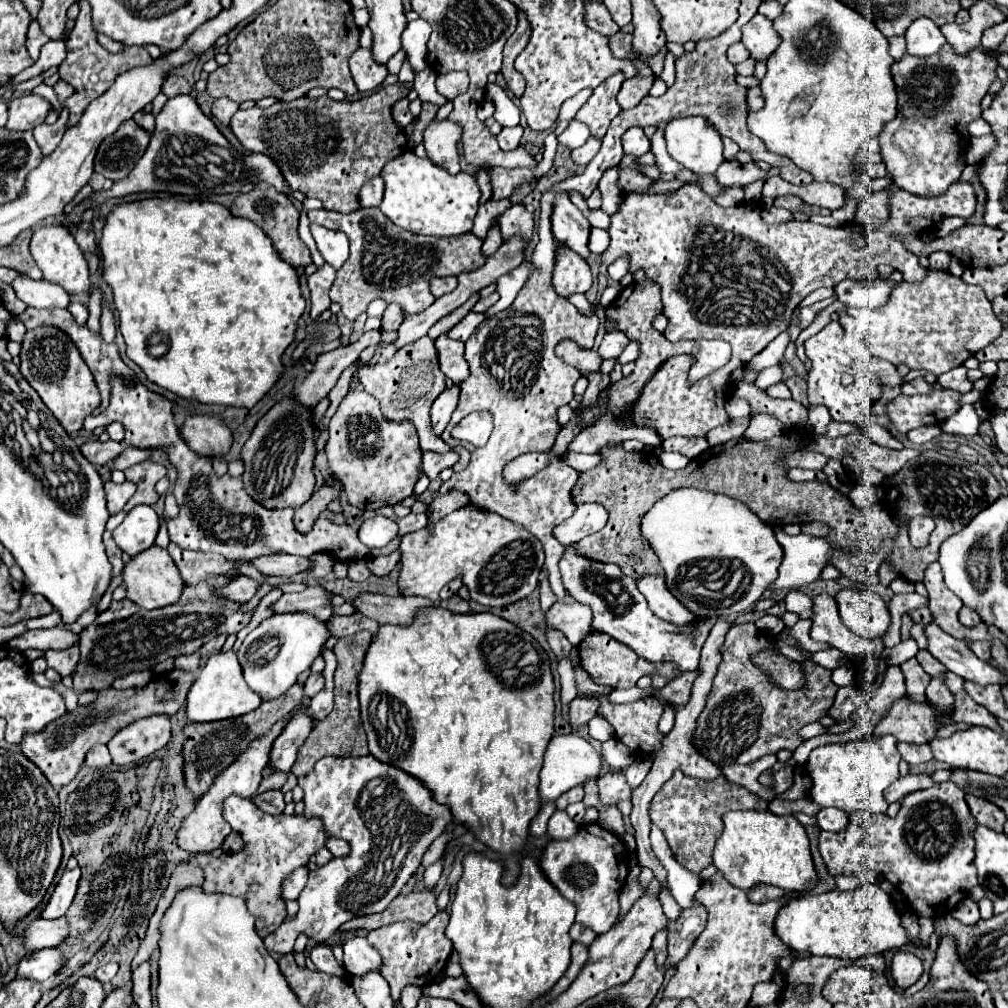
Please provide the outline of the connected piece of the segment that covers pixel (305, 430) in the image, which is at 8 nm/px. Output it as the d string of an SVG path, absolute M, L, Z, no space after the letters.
M293 395L283 397L275 403L255 425L251 437L243 445L241 461L245 465L243 485L245 491L269 509L283 507L301 507L305 505L315 487L313 459L317 455L315 435L317 427L313 425L313 409L301 405Z

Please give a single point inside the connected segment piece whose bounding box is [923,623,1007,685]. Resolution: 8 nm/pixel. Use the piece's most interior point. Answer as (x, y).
(955, 655)

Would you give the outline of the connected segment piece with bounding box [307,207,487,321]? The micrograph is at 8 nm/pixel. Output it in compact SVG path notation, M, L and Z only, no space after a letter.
M377 207L357 209L351 213L319 209L309 211L307 215L311 223L343 231L349 237L349 261L345 261L345 265L339 269L329 297L331 301L341 305L341 313L351 321L365 313L367 305L373 299L383 299L387 305L397 303L405 315L421 313L435 301L433 293L429 291L429 281L433 277L461 275L483 267L487 261L481 251L483 239L479 239L471 231L457 237L417 235L393 225L393 221L389 221L389 217L385 217Z

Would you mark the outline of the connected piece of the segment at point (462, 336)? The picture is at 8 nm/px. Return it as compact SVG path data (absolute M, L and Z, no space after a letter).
M469 311L453 329L449 329L447 337L451 339L457 339L457 341L467 341L469 335L475 331L475 325L479 325L481 321L485 321L485 313L475 313L475 311Z

